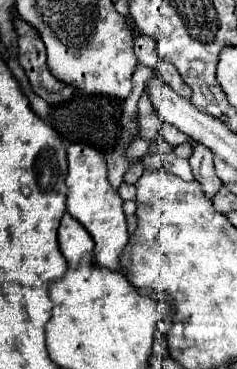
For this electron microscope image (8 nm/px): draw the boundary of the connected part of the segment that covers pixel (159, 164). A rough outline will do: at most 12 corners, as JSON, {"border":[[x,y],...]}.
{"border":[[175,154],[143,156],[143,166],[167,168],[183,180],[195,180],[187,160]]}

